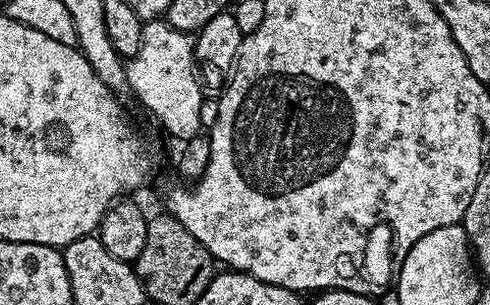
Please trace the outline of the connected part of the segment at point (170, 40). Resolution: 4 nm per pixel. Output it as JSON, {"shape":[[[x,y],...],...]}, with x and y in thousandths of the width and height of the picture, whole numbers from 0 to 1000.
{"shape":[[[333,62],[298,66],[290,89],[292,148],[284,174],[257,203],[261,289],[276,298],[349,446],[378,466],[412,426],[414,285],[400,236],[400,131],[388,105],[361,98]]]}

